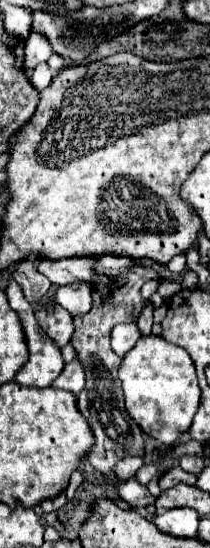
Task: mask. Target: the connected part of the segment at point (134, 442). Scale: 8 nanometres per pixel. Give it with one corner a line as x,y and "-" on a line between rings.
132,265
126,273
120,273
118,277
108,275
94,275
92,285
92,309
86,315
72,317
74,319
74,335
72,335
72,347
76,351
76,359
82,363
86,373
86,385
76,395
78,411
88,421
92,433
94,433
94,445
90,447
86,459
94,469
98,469
104,475
110,475
114,465
124,459
126,455
144,455
144,439
142,429
130,419
128,411
124,409
124,393
118,379
118,367
122,359
114,355
110,347
110,331
118,323
136,323
146,301
140,295
140,289
146,281
158,279
160,273
152,267

